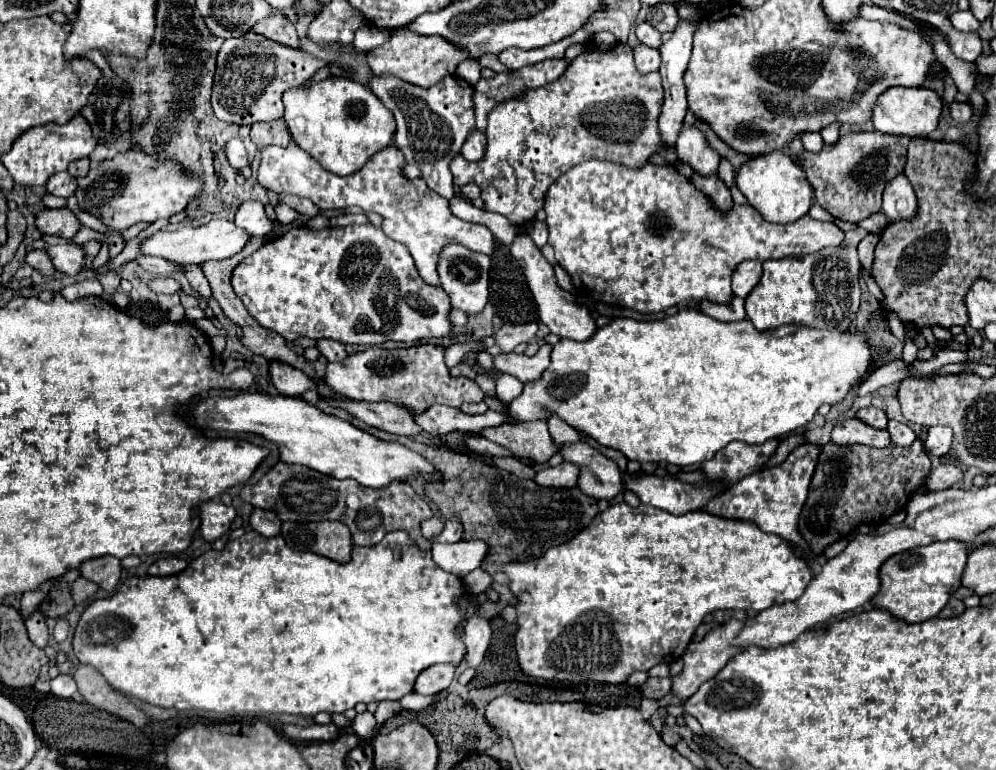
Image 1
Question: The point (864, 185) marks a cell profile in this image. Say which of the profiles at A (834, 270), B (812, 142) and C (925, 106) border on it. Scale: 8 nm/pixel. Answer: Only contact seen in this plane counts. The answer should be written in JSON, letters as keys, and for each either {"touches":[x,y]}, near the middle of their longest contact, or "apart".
{"A":"apart","B":{"touches":[812,151]},"C":{"touches":[893,134]}}

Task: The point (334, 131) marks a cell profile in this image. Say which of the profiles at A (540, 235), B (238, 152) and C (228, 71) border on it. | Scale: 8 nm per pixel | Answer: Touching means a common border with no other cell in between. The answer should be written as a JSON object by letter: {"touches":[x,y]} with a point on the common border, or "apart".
{"A":"apart","B":"apart","C":{"touches":[282,97]}}

